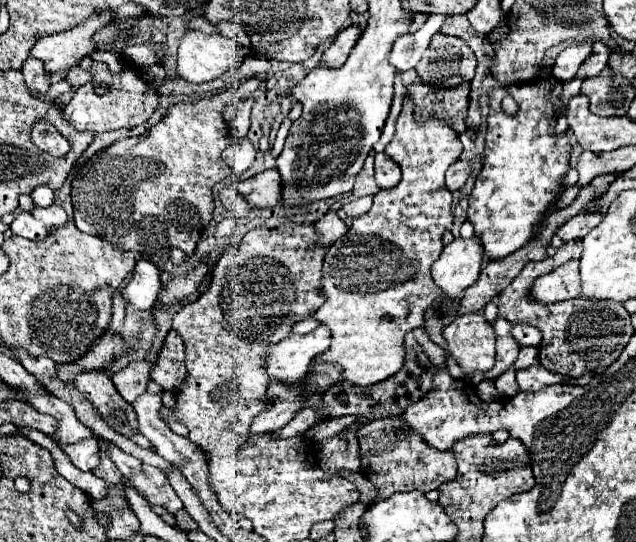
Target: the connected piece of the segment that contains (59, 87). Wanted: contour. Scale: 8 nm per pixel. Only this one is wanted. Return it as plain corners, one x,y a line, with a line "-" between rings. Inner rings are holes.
56,81
56,83
52,83
50,85
50,91
46,93
46,95
38,95
38,93
34,93
34,97
36,99
40,99
40,101
54,101
58,95
62,95
62,93
66,93
66,91
70,91
72,89
72,85
66,85
66,81

